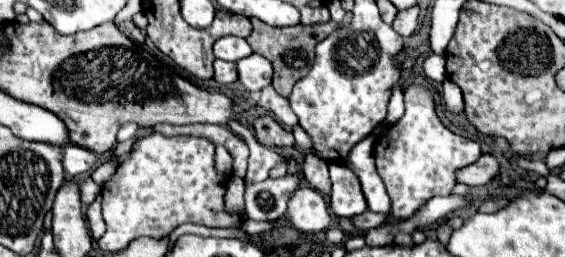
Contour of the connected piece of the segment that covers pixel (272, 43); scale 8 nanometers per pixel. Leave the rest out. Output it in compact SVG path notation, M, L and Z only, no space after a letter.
M252 18L252 34L248 38L248 44L252 46L252 50L272 63L273 66L273 78L272 86L274 90L288 98L290 92L292 92L292 86L298 82L298 78L304 78L310 68L312 68L312 62L316 58L314 50L316 50L316 44L320 40L324 40L330 32L334 32L340 24L344 22L334 22L334 20L328 20L328 22L320 22L320 24L312 24L312 26L292 26L292 27L272 27L268 24L264 24L262 20L258 18Z

